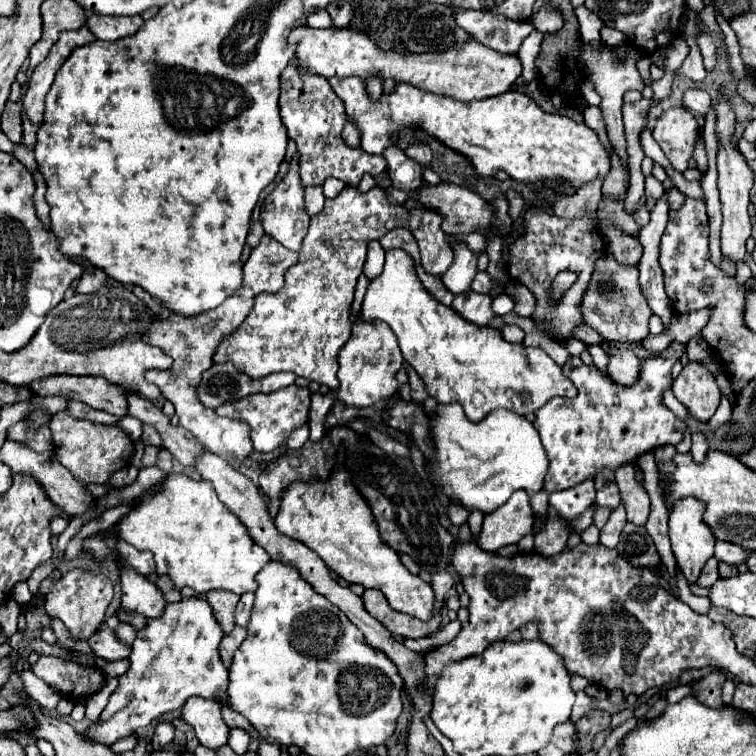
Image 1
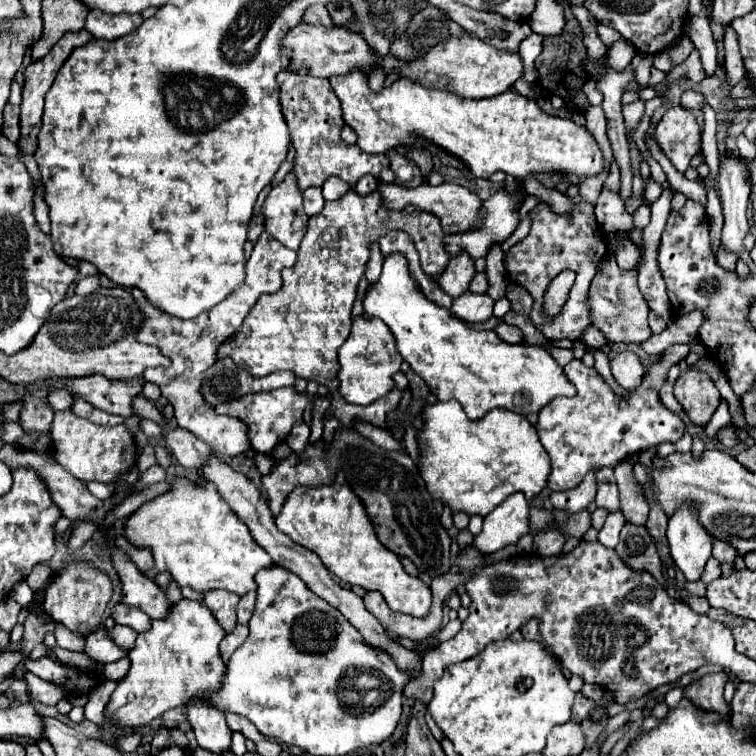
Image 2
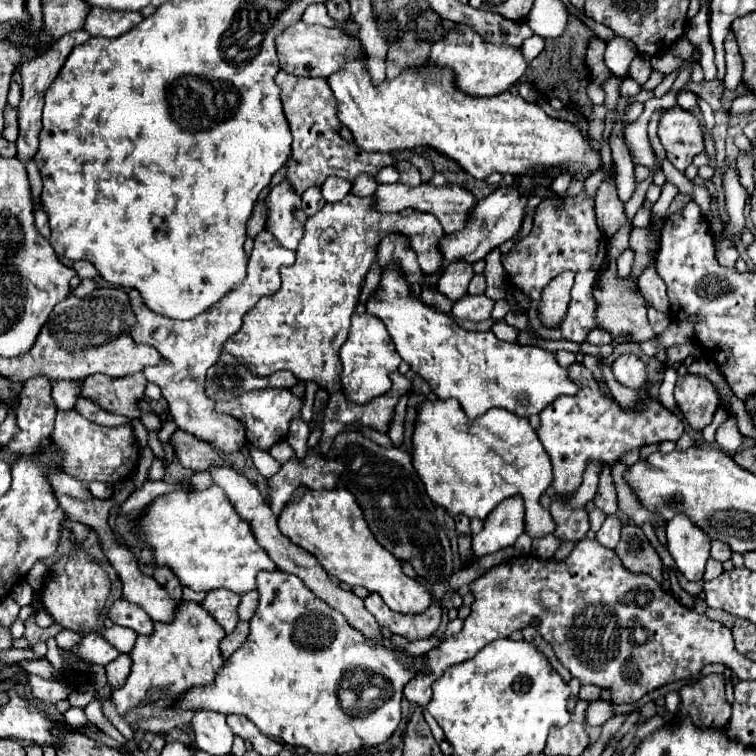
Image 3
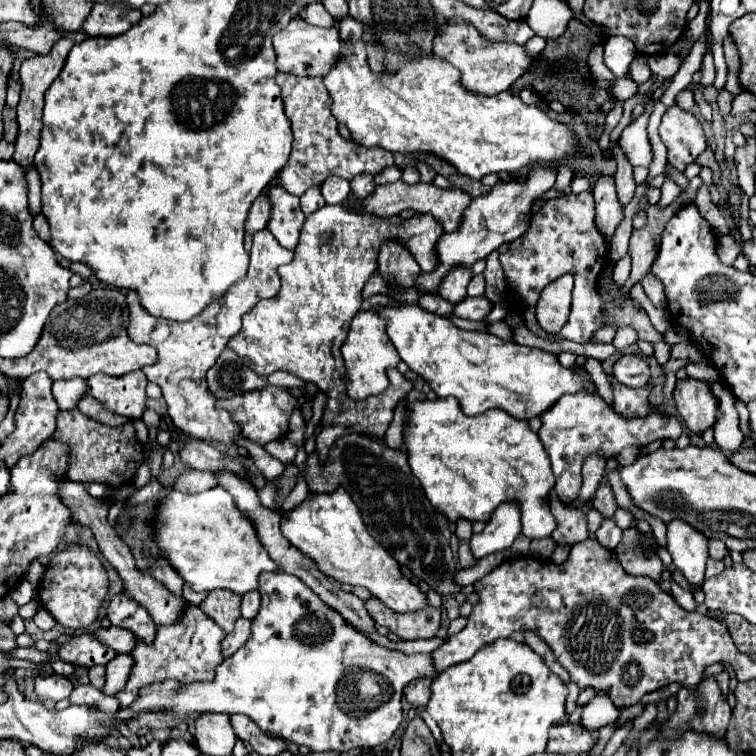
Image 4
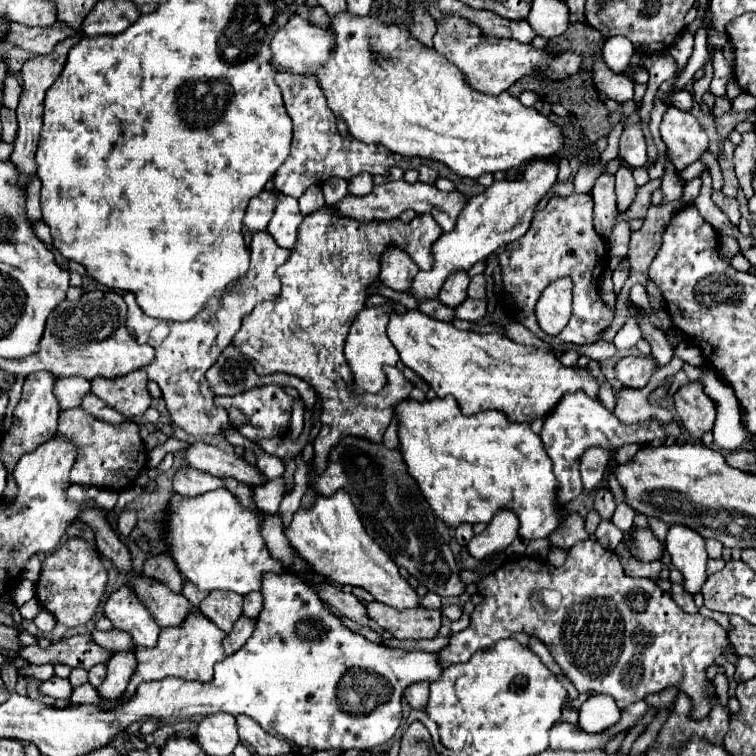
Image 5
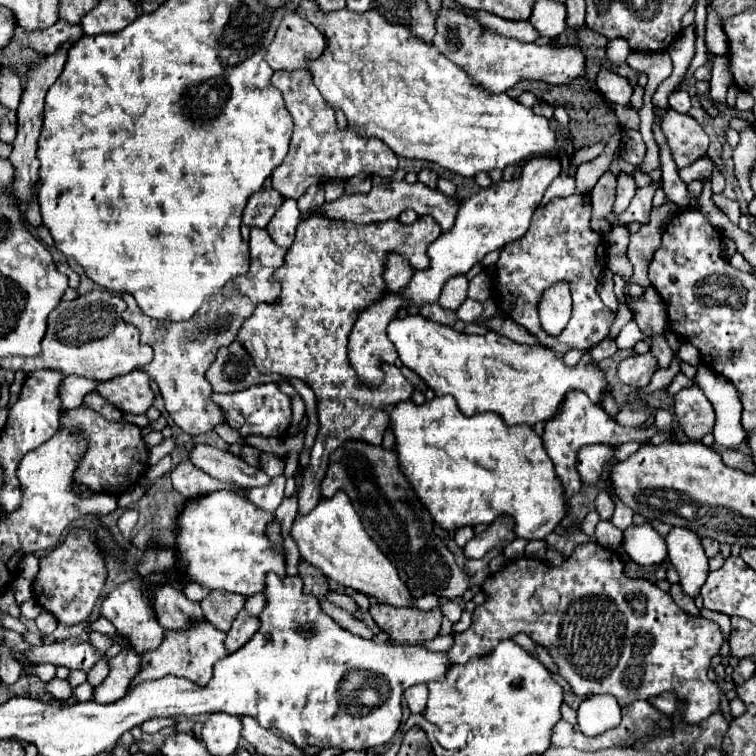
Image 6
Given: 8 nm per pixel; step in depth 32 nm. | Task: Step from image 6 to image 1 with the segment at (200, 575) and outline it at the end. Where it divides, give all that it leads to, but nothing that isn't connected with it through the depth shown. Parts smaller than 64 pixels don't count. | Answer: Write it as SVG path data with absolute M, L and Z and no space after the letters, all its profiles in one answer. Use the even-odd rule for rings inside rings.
M184 474L166 478L164 488L134 506L116 528L118 538L138 550L150 550L156 560L156 572L170 576L178 590L188 586L198 594L210 590L254 592L254 576L270 562L268 552L250 538L246 526L220 502L212 482L194 482Z

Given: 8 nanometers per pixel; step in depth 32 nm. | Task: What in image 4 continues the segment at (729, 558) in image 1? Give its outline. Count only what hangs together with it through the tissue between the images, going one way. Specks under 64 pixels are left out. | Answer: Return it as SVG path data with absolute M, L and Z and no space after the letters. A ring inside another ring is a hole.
M708 540L708 554L714 560L724 560L726 556L726 546L720 540Z

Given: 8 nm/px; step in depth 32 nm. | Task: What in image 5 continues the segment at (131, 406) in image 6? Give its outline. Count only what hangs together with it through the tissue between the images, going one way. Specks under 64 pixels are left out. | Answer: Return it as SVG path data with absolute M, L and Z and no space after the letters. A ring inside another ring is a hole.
M144 370L120 378L96 378L92 380L92 394L124 416L142 416L152 402Z

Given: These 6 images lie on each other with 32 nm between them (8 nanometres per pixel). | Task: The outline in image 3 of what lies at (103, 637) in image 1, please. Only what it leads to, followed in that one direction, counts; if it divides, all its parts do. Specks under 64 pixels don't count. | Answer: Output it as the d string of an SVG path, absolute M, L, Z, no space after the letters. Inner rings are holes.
M98 632L84 634L82 640L78 642L78 646L74 646L72 650L66 650L66 652L72 652L76 658L80 658L86 664L102 664L102 666L106 666L108 662L112 662L120 656L120 652L114 646L110 646Z

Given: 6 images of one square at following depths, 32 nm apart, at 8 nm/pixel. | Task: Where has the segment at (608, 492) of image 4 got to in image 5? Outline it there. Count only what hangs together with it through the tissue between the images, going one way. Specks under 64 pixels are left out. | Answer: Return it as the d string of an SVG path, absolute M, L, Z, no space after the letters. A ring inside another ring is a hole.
M600 488L598 494L596 494L596 500L594 500L594 510L602 516L602 520L610 520L612 514L614 514L614 498L610 494L608 488Z

